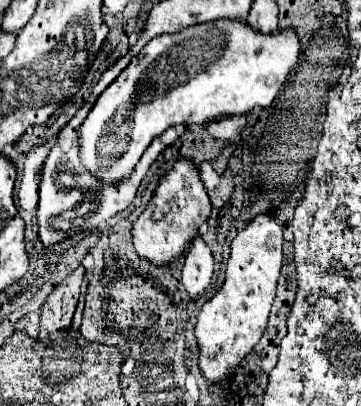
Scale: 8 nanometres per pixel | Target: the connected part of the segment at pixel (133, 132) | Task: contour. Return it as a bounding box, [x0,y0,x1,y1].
[79,20,301,182]

